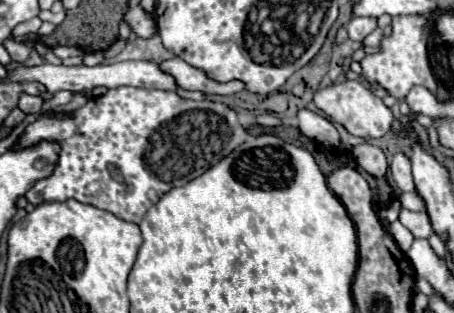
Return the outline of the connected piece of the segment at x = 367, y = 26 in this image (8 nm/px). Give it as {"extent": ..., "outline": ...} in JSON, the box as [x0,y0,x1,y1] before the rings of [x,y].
{"extent":[346,16,378,42],"outline":[[[358,16],[358,18],[352,18],[352,20],[350,20],[350,24],[346,26],[346,30],[348,30],[350,40],[358,40],[358,42],[362,42],[362,40],[364,40],[376,26],[378,26],[378,20],[376,20],[376,18]]]}

